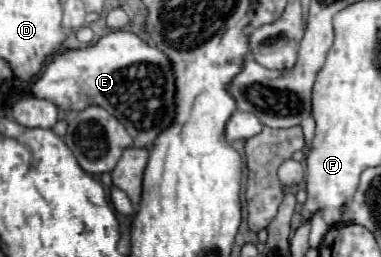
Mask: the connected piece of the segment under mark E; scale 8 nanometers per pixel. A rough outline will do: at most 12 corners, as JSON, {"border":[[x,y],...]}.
{"border":[[128,30],[54,54],[28,94],[96,104],[136,148],[176,116],[168,56]]}

